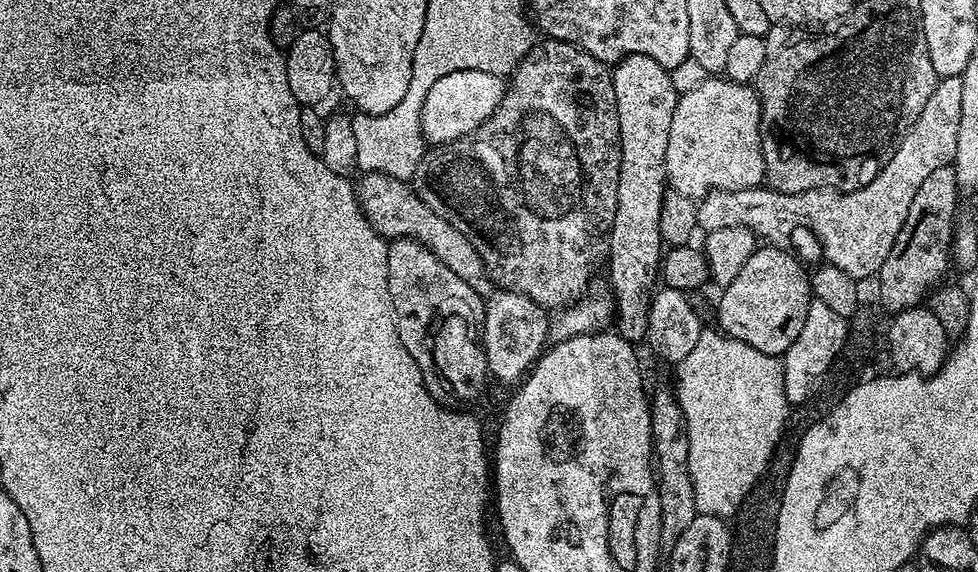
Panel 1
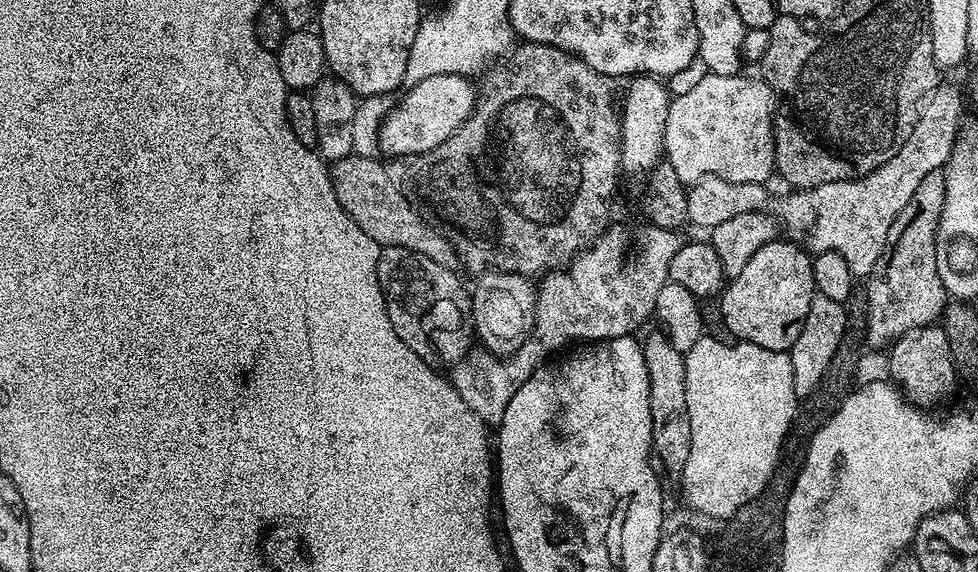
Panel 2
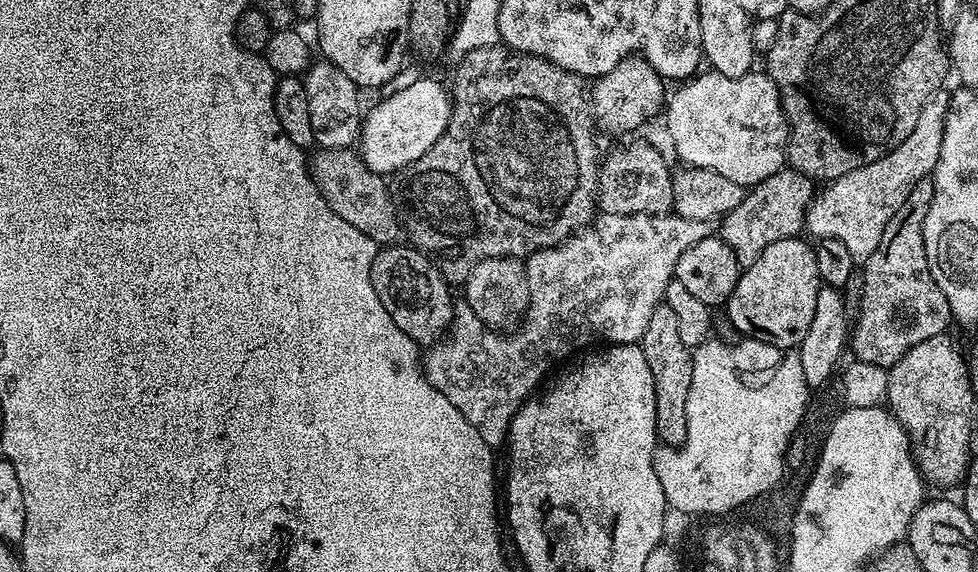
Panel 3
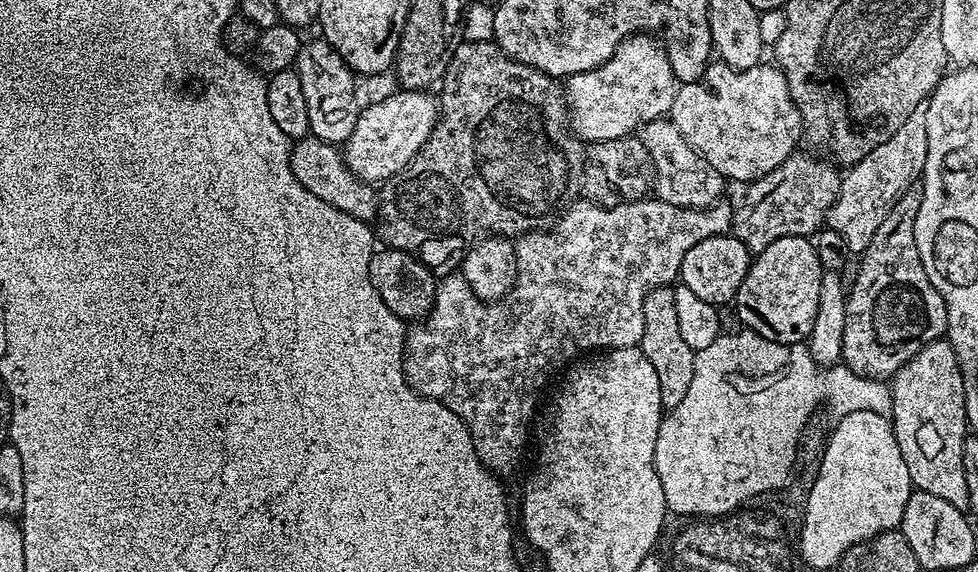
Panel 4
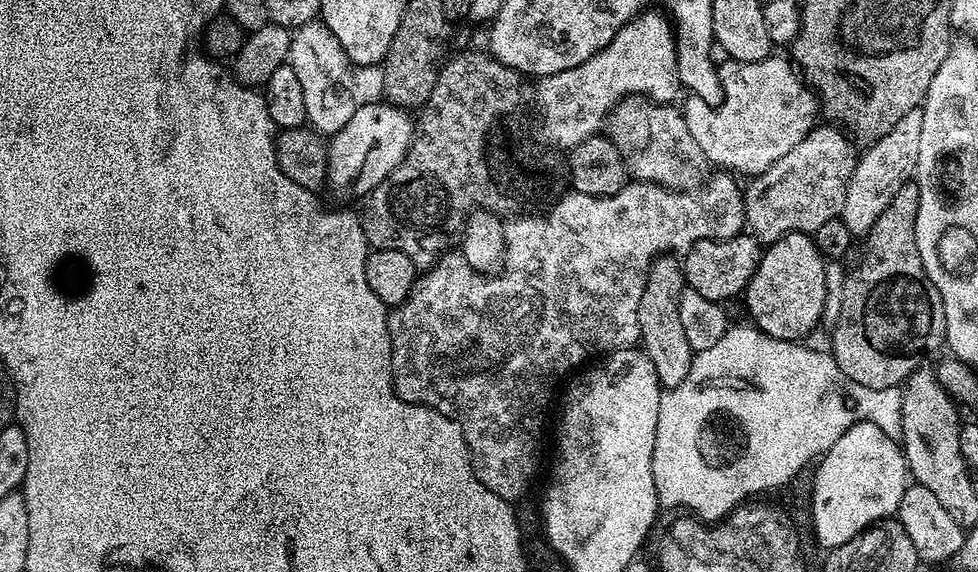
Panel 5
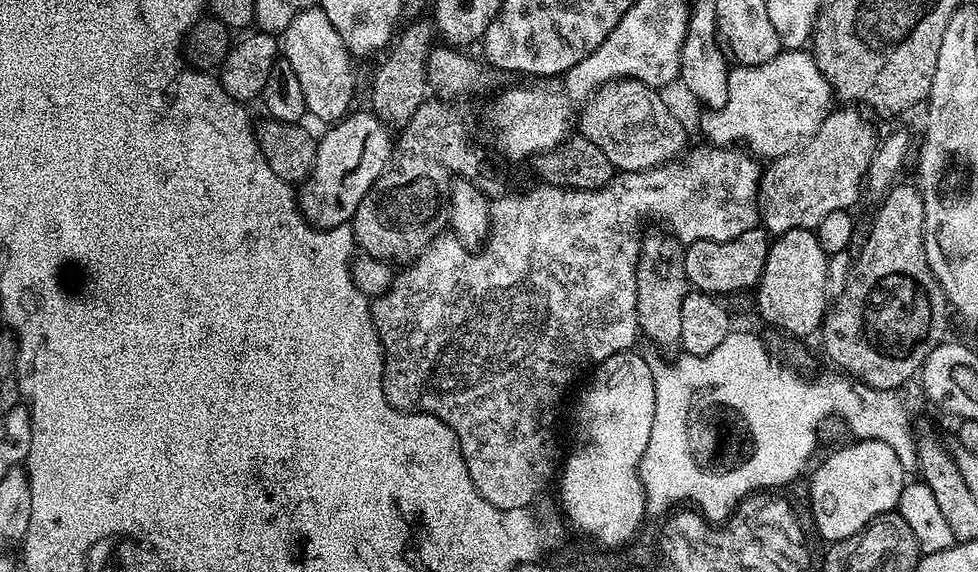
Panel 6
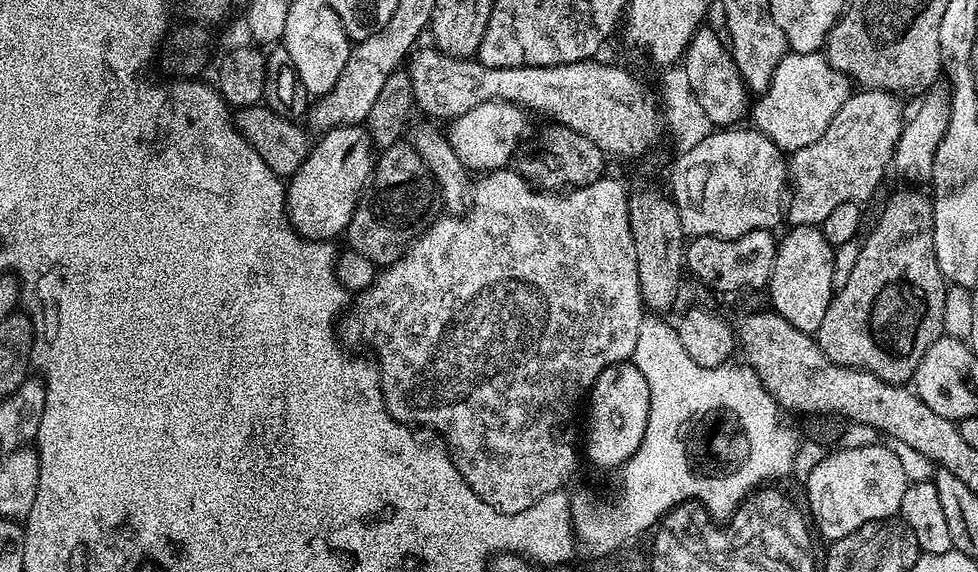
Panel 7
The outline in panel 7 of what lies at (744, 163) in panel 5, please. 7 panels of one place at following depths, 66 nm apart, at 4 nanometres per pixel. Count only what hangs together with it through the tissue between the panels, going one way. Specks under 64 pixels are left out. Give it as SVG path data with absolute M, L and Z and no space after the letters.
M789 51L778 62L768 83L768 89L755 97L750 108L751 123L766 138L773 140L785 153L793 154L814 143L825 133L842 104L854 92L847 76L830 66L827 56L820 52L798 54Z

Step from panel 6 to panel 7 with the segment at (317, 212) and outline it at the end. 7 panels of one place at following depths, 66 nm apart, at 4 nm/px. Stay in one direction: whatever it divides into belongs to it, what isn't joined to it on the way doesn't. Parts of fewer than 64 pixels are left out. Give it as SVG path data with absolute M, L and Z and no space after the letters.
M347 124L337 128L329 128L323 133L320 141L313 143L308 150L306 162L298 166L298 170L286 184L286 211L288 220L300 236L307 240L335 241L335 236L343 237L348 231L348 223L372 178L374 167L374 145L367 127L358 124Z

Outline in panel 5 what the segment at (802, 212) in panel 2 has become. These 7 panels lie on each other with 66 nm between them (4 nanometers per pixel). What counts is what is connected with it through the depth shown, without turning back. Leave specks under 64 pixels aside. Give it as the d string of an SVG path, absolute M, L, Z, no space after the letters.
M920 108L910 110L887 132L881 140L869 143L868 148L859 153L856 169L848 183L846 202L842 219L844 225L851 230L853 237L863 238L878 222L882 210L890 206L890 198L902 190L902 186L915 177L918 162L918 137L922 135L922 111Z

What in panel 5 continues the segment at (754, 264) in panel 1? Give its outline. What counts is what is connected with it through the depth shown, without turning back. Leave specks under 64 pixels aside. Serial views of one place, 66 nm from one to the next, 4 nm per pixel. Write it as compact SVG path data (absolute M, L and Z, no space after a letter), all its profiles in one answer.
M791 232L774 243L767 245L760 253L760 261L750 278L750 282L744 287L742 301L748 311L747 319L755 327L760 328L767 336L773 336L779 340L803 341L815 330L823 318L824 303L826 302L826 258L818 250L815 239L806 232Z

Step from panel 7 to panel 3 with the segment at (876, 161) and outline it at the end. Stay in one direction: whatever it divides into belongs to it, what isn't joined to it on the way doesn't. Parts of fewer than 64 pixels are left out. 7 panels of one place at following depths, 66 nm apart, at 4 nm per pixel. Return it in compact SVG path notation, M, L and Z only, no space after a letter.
M788 166L775 172L774 175L766 178L761 184L755 185L751 190L745 191L742 202L738 202L738 206L734 206L734 210L730 210L723 216L718 224L718 235L726 242L726 246L730 246L730 250L734 250L734 258L740 263L741 269L749 268L758 258L758 254L762 254L762 250L766 250L766 246L791 236L799 237L805 231L804 219L814 195L812 188L814 188L813 181Z

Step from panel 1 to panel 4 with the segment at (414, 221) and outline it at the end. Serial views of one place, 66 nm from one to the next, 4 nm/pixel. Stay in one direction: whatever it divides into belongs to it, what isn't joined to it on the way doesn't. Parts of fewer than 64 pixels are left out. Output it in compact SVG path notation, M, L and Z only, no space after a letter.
M314 135L304 136L295 141L292 152L288 155L290 170L294 170L294 178L314 194L314 198L322 198L322 202L330 202L342 214L350 214L350 218L358 218L365 222L375 221L378 192L369 181L359 180L346 166L341 149Z

